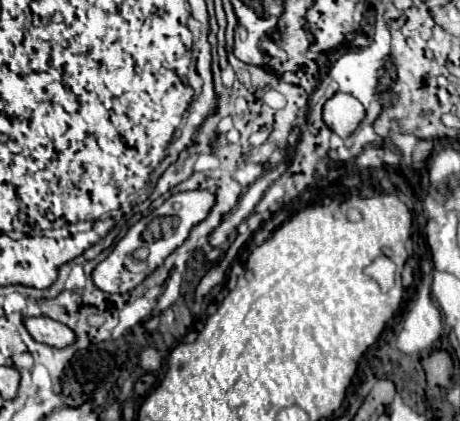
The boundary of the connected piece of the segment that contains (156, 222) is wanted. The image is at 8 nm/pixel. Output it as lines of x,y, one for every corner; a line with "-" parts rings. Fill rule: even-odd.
192,190
192,192
178,192
172,194
160,208
152,210
152,214
142,216
128,232
126,236
112,248
112,252
94,268
92,280
94,284
108,294
124,294
136,288
156,266
164,262
164,258
178,248
192,226
196,226
200,220
204,220
214,206
214,194
208,190
-
142,250
148,254
144,256

